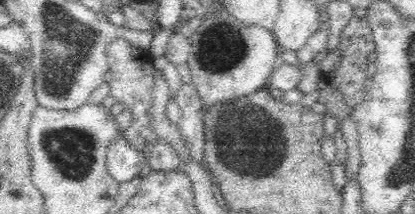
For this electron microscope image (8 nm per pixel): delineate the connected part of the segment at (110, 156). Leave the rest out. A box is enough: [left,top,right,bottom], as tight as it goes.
[105,130,147,184]

